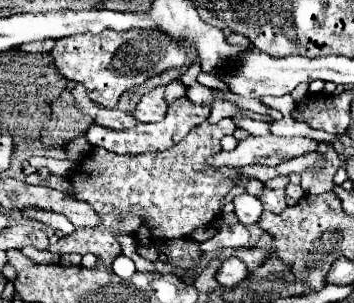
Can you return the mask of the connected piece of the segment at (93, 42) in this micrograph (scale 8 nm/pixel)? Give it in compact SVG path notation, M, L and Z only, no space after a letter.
M103 30L99 34L73 34L67 38L59 38L51 50L51 56L55 58L55 66L67 80L75 80L85 84L89 98L93 102L115 108L119 96L133 88L143 84L147 78L157 76L171 68L183 68L187 62L187 46L183 40L175 40L169 34L163 34L161 30Z

